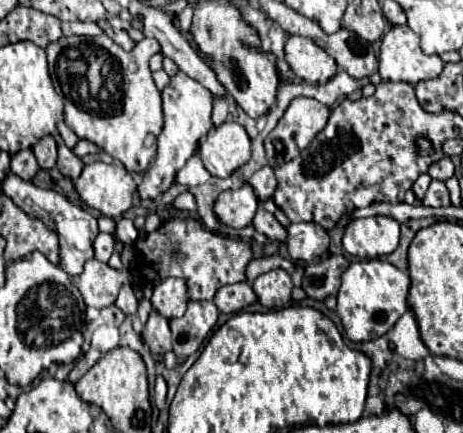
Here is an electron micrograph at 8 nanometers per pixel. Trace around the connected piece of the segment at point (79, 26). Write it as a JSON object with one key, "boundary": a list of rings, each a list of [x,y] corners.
{"boundary":[[[72,22],[72,32],[74,34],[86,34],[86,36],[104,34],[104,30],[94,22]]]}

